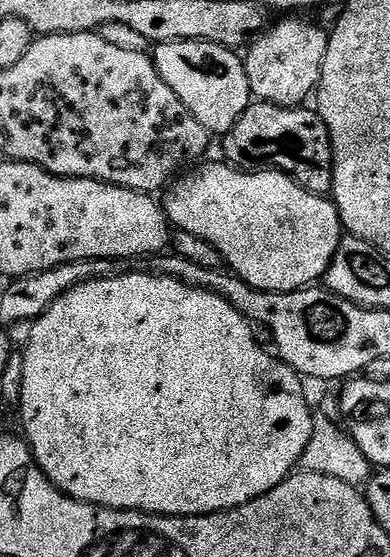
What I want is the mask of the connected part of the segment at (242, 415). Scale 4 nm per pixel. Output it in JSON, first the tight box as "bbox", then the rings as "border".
{"bbox":[21,269,315,515],"border":[[[135,269],[127,275],[115,273],[104,279],[75,283],[33,322],[32,337],[22,351],[21,434],[30,444],[30,451],[48,481],[52,481],[52,485],[56,485],[56,489],[68,497],[93,507],[142,511],[145,515],[218,515],[222,511],[235,511],[268,494],[276,489],[276,485],[289,479],[301,464],[304,449],[308,449],[308,441],[312,439],[315,420],[315,416],[310,415],[310,403],[302,388],[303,380],[297,371],[293,371],[269,350],[266,352],[254,340],[255,328],[250,320],[231,303],[224,301],[224,297],[199,287],[184,285],[167,275],[147,275],[145,271]]]}

